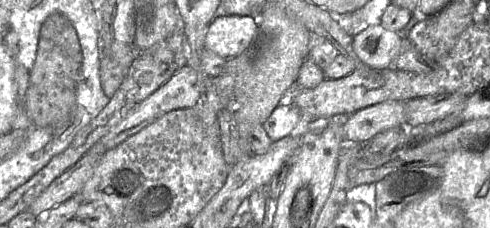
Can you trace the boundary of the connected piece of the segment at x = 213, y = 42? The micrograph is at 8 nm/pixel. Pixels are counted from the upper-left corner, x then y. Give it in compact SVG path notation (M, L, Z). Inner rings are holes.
M216 16L207 26L204 48L229 59L240 55L258 35L254 17Z

